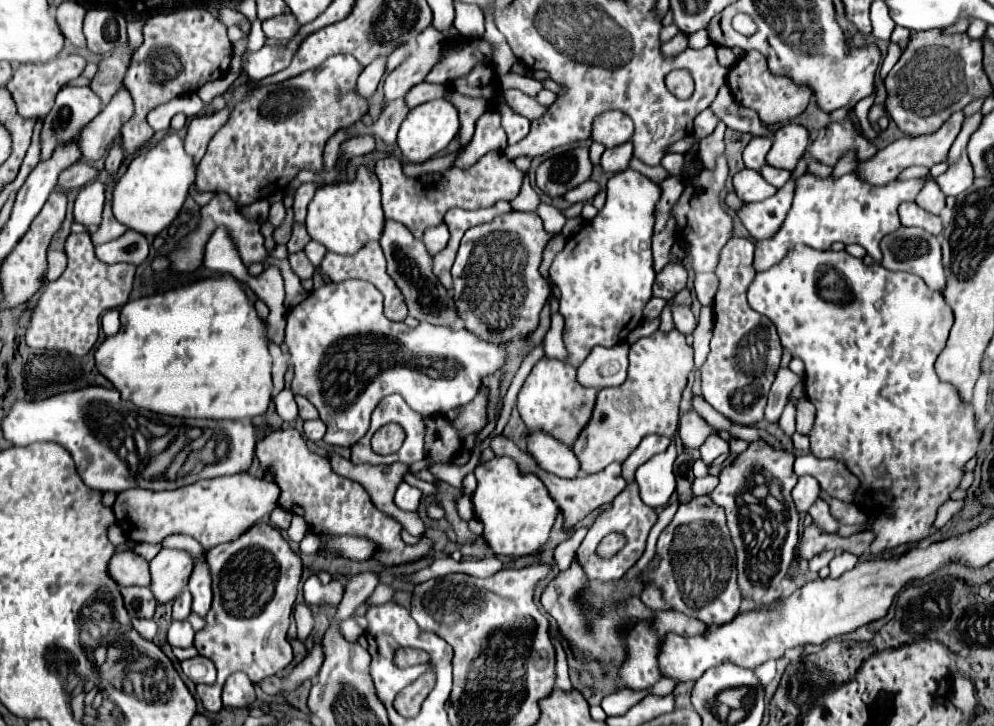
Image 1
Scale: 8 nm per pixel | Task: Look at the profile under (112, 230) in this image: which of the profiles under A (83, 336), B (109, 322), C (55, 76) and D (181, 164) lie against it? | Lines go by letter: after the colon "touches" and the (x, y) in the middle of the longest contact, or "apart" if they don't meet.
A: touches (91, 240)
B: apart
C: apart
D: touches (113, 213)

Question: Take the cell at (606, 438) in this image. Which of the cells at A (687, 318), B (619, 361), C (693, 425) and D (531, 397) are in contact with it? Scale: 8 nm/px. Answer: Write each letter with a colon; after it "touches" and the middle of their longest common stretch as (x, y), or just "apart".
A: touches (679, 331)
B: touches (625, 375)
C: touches (678, 423)
D: touches (587, 421)

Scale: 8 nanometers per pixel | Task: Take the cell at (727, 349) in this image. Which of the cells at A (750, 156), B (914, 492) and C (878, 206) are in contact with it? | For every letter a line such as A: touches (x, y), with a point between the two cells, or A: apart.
A: apart
B: touches (762, 314)
C: touches (753, 258)

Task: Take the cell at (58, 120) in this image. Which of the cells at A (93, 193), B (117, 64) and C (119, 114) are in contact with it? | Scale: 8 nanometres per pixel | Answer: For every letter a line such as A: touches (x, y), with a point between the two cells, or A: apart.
A: apart
B: touches (95, 94)
C: touches (89, 121)

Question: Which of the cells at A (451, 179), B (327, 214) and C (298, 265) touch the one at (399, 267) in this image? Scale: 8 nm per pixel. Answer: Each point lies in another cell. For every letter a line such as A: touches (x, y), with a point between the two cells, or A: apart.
A: touches (405, 226)
B: touches (382, 230)
C: apart

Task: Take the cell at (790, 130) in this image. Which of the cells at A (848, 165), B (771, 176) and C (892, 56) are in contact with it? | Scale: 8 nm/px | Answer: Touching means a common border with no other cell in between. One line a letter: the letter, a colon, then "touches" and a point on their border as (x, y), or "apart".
A: apart
B: touches (778, 167)
C: apart

